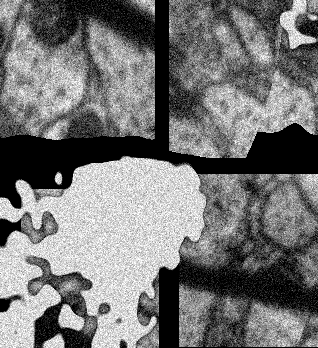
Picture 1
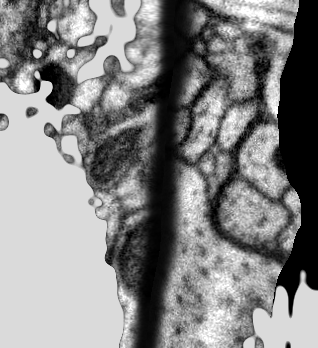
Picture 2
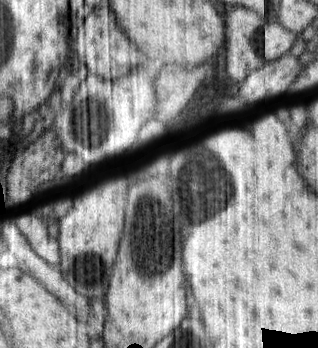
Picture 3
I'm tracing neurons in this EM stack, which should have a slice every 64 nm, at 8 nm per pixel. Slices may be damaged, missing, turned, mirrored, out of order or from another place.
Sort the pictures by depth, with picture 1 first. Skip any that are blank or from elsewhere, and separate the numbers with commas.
1, 3, 2

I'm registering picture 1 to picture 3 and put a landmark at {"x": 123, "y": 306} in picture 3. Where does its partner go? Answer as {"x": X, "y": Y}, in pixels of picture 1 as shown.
{"x": 17, "y": 73}

